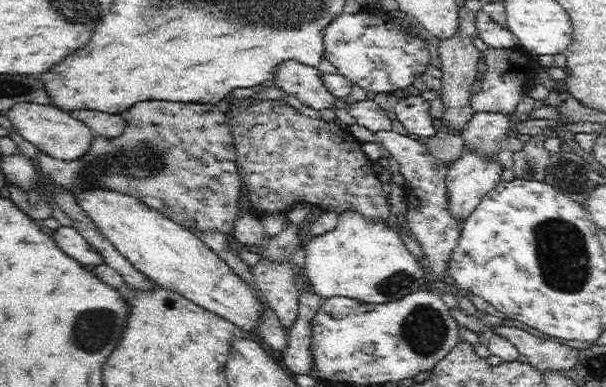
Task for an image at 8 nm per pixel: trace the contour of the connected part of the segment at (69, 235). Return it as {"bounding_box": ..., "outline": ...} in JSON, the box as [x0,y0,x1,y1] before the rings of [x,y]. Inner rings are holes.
{"bounding_box":[54,226,102,266],"outline":[[[60,226],[54,232],[54,242],[60,250],[66,252],[66,256],[72,256],[80,264],[92,264],[92,266],[102,263],[102,257],[94,247],[90,246],[80,234],[70,226]]]}

